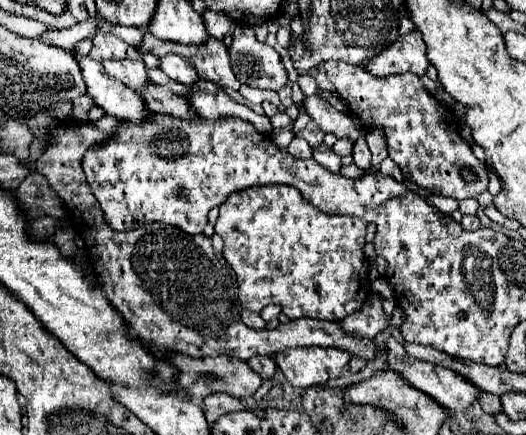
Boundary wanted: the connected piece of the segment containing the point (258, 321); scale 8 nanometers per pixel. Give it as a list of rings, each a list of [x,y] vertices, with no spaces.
[[[243,309],[243,311],[241,311],[241,319],[243,319],[243,323],[245,323],[247,327],[251,327],[251,329],[265,329],[265,321],[261,319],[259,313],[251,313],[251,311]]]

